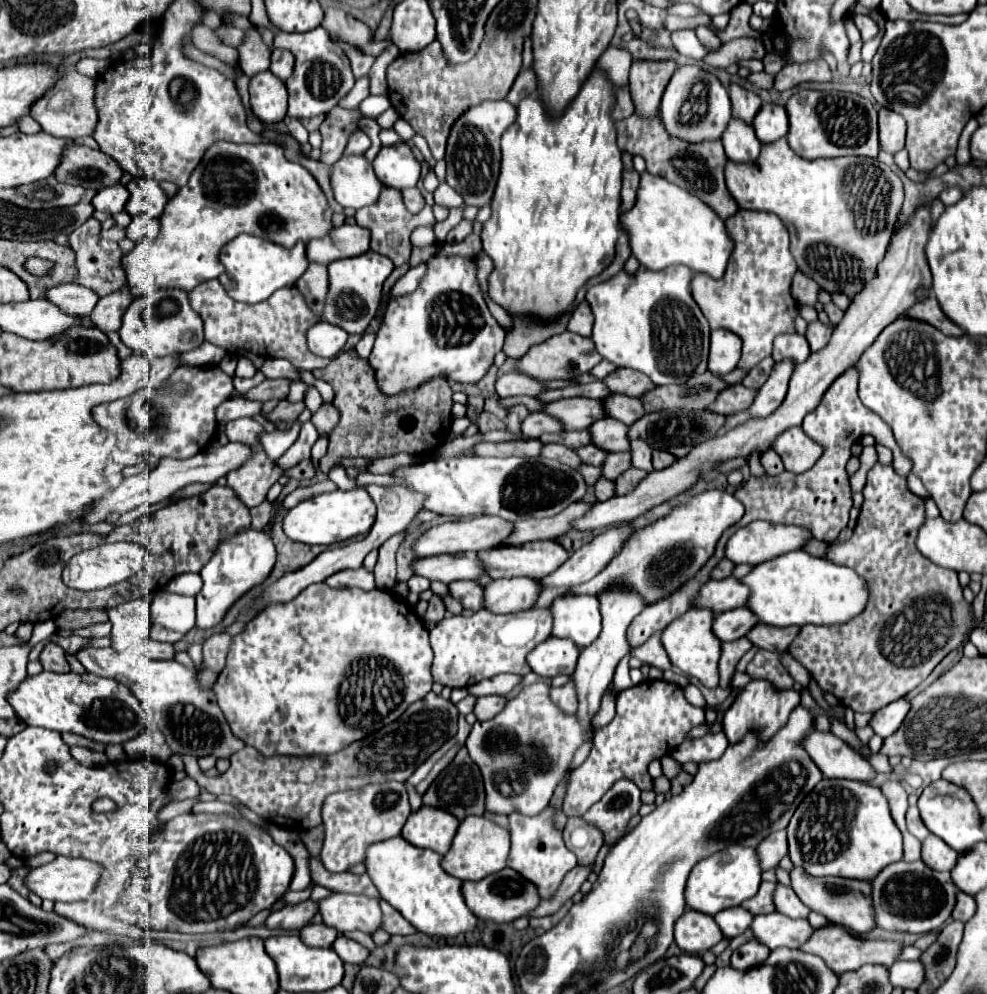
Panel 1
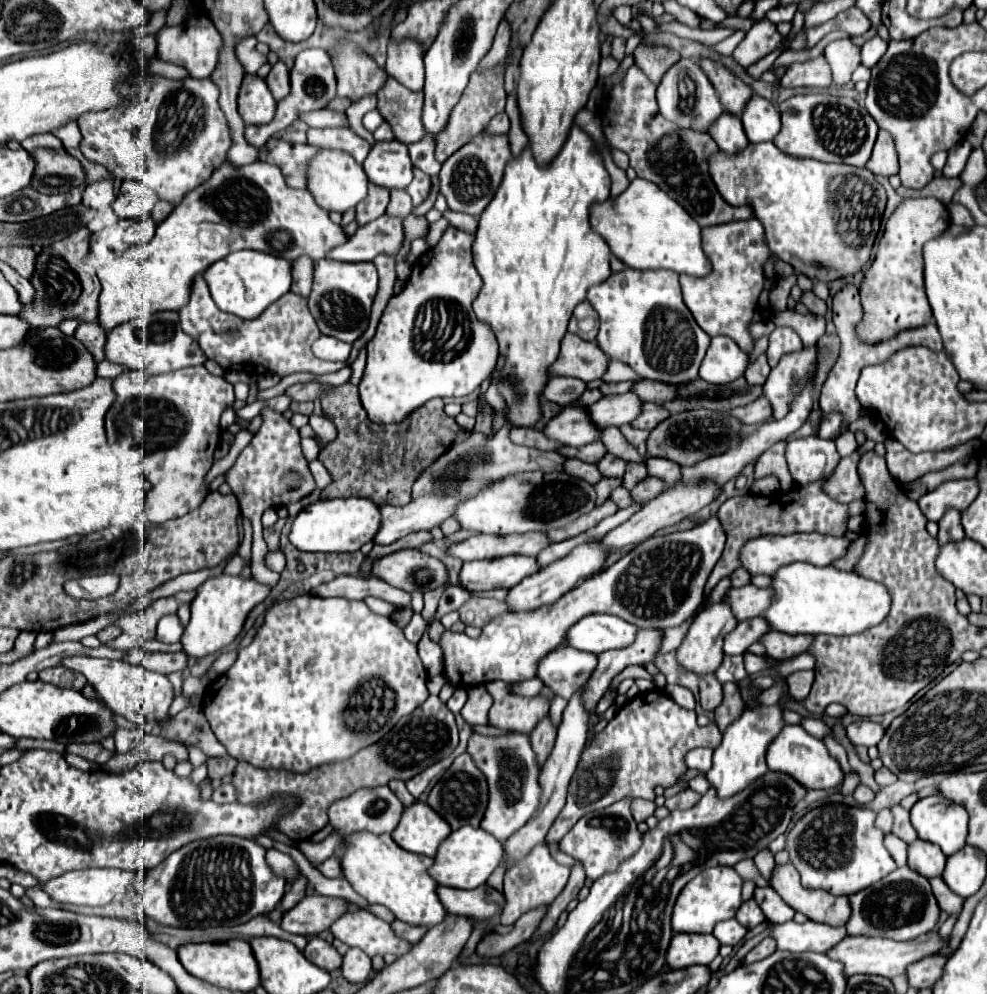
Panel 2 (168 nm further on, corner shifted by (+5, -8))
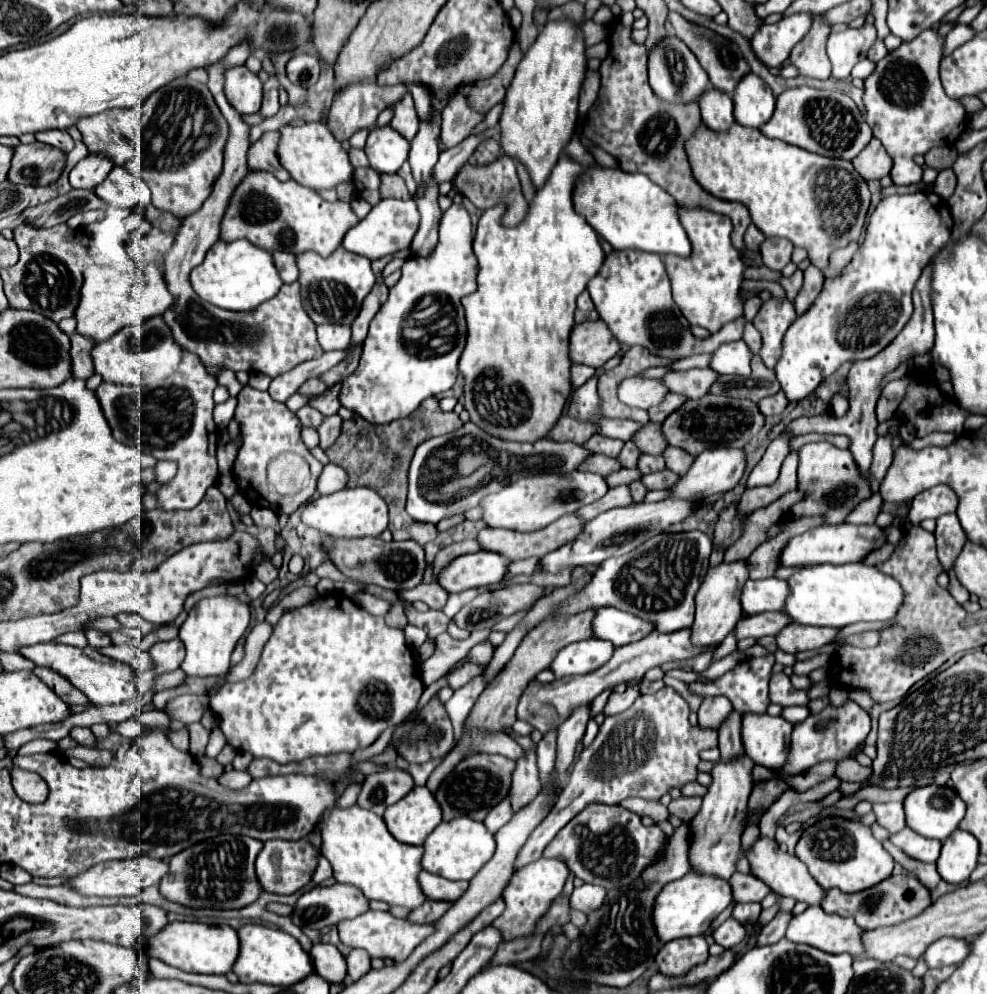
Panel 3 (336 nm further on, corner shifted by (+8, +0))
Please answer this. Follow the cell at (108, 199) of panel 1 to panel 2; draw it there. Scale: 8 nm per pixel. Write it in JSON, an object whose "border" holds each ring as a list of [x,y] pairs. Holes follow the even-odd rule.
{"border":[[[106,179],[106,181],[98,181],[86,187],[82,195],[82,205],[86,205],[88,209],[104,211],[114,203],[114,199],[116,199],[116,193],[112,187],[112,179]]]}

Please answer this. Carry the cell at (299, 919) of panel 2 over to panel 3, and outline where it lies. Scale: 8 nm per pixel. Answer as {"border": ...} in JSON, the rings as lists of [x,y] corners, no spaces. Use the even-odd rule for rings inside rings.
{"border":[[[353,885],[313,887],[303,893],[293,909],[293,923],[309,929],[325,929],[343,919],[353,919],[369,909],[369,899]]]}

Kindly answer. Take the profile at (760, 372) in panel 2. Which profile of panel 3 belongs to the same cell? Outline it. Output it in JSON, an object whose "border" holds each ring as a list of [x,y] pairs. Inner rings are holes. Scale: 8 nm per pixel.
{"border":[[[745,323],[743,327],[743,341],[751,347],[751,351],[757,355],[759,347],[761,347],[761,335],[759,331],[753,327],[753,323]]]}

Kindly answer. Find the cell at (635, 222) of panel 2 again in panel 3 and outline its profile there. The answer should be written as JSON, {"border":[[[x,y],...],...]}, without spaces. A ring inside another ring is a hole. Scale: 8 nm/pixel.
{"border":[[[587,167],[575,187],[573,205],[575,211],[613,245],[613,249],[641,249],[659,255],[675,253],[681,257],[691,253],[691,243],[677,217],[675,199],[643,173]]]}

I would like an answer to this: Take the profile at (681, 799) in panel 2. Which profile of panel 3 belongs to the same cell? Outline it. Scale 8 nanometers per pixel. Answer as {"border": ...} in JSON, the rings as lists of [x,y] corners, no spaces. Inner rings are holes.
{"border":[[[681,797],[669,803],[669,815],[679,817],[681,821],[691,821],[699,811],[699,805],[701,805],[701,797]]]}

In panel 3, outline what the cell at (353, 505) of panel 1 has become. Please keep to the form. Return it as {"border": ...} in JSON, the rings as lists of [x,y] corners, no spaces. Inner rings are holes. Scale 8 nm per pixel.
{"border":[[[367,487],[343,489],[305,505],[301,519],[327,537],[379,537],[387,529],[387,503]]]}

